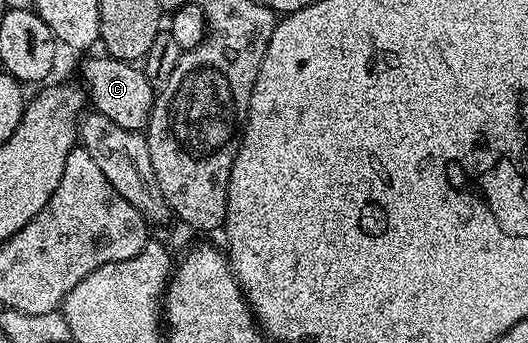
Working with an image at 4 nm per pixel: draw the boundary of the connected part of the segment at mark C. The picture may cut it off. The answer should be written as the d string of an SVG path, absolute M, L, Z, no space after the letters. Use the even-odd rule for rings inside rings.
M100 55L91 57L83 65L83 81L86 96L93 104L94 112L105 115L117 123L117 127L146 130L157 96L156 86L149 83L142 68L130 61ZM87 84L87 85L86 85Z

